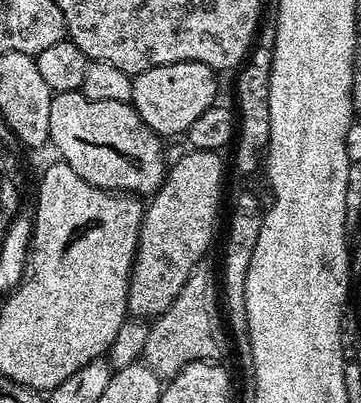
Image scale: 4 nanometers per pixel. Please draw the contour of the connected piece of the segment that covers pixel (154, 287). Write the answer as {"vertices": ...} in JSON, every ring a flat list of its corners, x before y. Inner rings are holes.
{"vertices":[[193,149,186,150,184,156,177,161,176,164,167,168,164,176,164,183,160,186,160,190,151,196,150,202,147,204,144,212,144,219,140,222,140,236,138,237,138,245,136,246,136,256,132,262,132,276,128,282,128,309,135,318,141,321,155,320,166,309,170,309,170,305,178,297,178,293,182,293,182,285,186,285,186,281,190,277,190,273,202,262,204,255,208,251,208,246,212,243,212,238,216,235,216,218,220,215,220,194,224,191,224,163,219,154,215,151,197,151]]}

